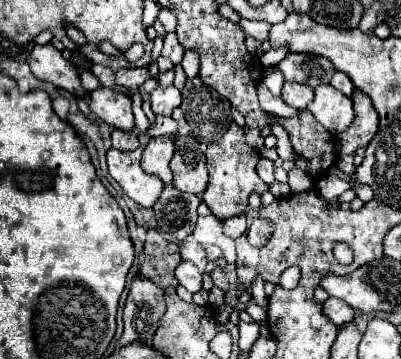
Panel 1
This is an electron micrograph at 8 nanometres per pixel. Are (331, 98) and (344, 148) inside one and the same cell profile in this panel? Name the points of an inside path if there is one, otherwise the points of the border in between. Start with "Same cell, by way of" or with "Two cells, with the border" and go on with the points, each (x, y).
Two cells, with the border (337, 136), (340, 133), (343, 133), (346, 129), (348, 129), (350, 125), (352, 125), (353, 118), (355, 117), (353, 103), (350, 97)

